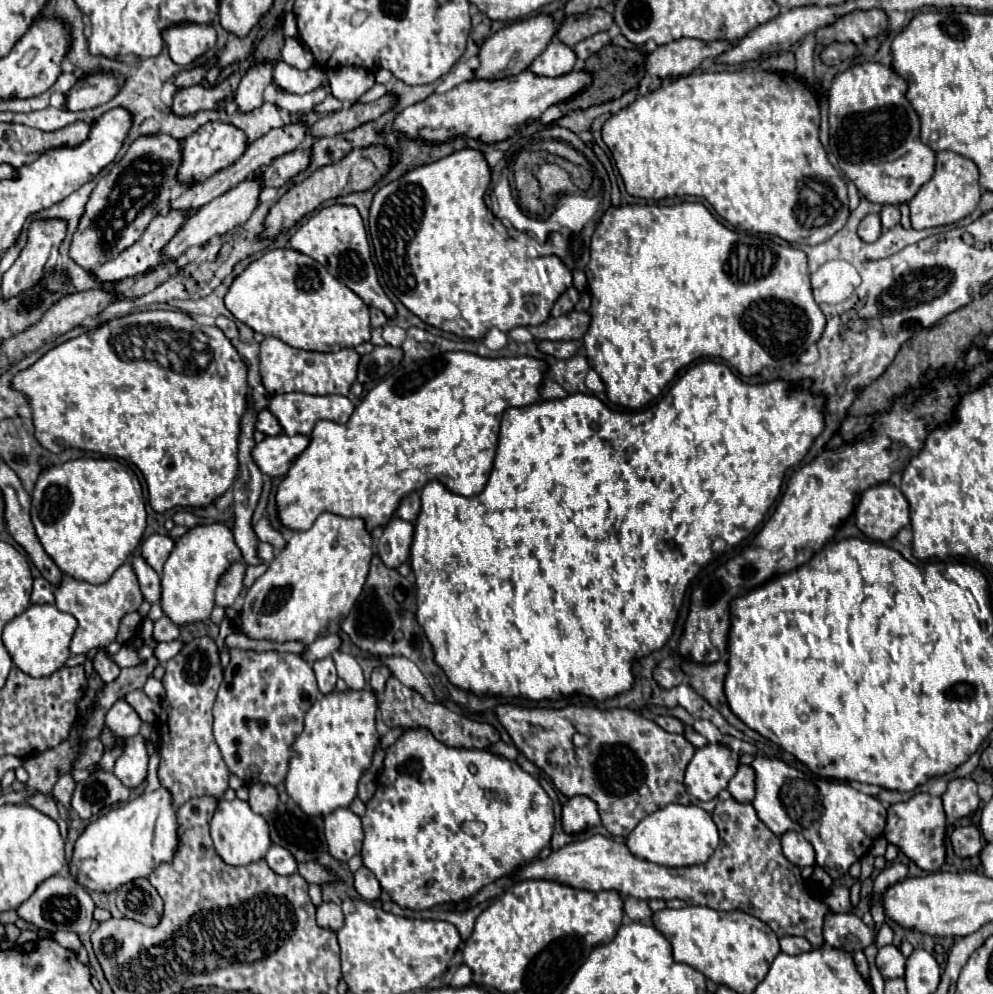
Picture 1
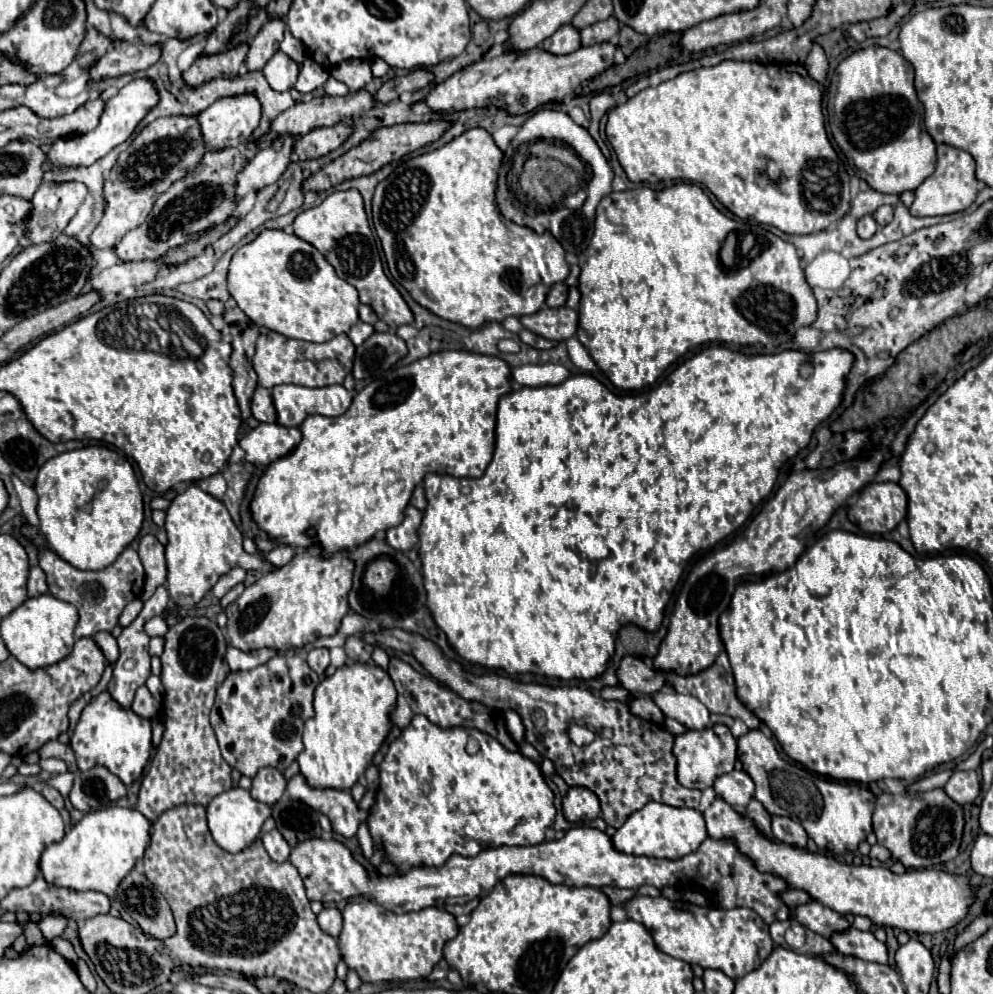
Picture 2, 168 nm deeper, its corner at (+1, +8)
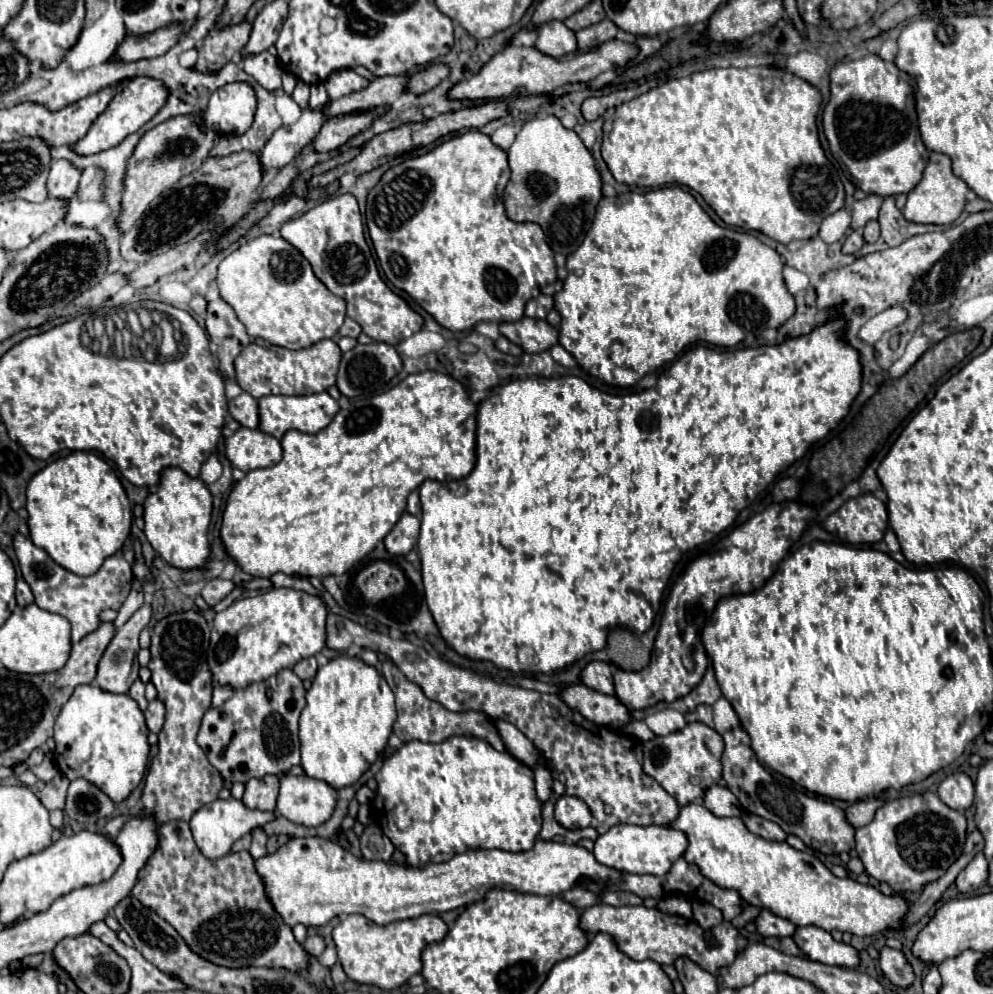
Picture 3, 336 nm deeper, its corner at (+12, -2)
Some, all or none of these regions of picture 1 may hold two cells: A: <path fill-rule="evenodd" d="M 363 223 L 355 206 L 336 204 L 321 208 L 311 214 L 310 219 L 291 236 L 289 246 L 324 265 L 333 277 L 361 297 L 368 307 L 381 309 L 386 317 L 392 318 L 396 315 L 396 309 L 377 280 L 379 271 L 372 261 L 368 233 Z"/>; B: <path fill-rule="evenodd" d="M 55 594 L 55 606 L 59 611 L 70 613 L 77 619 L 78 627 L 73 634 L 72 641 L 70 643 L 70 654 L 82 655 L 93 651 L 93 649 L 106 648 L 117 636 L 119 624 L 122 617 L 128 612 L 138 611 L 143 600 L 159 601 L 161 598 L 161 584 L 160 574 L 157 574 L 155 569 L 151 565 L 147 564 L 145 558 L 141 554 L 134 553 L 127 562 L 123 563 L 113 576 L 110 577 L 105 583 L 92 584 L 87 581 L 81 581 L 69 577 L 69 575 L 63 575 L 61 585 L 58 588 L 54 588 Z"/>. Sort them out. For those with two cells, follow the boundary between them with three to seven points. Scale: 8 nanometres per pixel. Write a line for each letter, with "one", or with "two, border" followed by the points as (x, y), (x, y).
A: one
B: two, border (129, 559), (136, 579), (144, 599)

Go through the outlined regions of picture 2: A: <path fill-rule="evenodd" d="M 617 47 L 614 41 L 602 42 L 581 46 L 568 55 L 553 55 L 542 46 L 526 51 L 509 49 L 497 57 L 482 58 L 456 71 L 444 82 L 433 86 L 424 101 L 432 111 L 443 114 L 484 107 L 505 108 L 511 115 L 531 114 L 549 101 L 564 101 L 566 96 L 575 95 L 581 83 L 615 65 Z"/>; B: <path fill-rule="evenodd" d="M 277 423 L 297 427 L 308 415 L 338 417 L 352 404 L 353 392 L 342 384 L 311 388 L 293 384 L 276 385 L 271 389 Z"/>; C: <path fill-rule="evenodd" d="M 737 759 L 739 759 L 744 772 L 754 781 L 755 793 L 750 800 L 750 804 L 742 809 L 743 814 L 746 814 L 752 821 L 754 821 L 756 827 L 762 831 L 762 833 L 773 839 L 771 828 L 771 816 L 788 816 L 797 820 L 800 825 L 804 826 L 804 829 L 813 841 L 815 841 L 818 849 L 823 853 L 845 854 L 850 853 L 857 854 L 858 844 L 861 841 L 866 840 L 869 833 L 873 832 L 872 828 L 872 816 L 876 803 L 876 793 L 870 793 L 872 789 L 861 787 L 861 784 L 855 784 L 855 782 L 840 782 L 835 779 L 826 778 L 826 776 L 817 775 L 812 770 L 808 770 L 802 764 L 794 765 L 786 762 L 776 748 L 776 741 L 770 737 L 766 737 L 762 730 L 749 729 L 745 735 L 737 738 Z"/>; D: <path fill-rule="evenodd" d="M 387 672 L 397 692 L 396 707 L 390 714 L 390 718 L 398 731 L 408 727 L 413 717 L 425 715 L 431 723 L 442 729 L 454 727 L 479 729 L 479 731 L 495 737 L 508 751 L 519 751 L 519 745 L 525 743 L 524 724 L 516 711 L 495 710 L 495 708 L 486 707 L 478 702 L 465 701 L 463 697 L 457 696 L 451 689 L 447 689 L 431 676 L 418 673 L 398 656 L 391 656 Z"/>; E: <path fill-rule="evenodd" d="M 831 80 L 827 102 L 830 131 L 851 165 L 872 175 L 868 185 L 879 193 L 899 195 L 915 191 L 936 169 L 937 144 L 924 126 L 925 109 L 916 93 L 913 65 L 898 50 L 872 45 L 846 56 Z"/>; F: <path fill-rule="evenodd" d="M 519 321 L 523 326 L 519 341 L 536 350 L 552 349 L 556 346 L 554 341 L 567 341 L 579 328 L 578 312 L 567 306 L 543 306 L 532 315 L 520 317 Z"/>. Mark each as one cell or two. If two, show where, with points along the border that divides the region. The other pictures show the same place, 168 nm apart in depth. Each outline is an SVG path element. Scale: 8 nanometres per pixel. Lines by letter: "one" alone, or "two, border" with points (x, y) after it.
A: one
B: one
C: two, border (753, 798), (763, 806), (771, 815)
D: two, border (503, 711), (502, 714), (507, 731), (518, 745)
E: one
F: two, border (523, 328), (525, 327), (553, 341)

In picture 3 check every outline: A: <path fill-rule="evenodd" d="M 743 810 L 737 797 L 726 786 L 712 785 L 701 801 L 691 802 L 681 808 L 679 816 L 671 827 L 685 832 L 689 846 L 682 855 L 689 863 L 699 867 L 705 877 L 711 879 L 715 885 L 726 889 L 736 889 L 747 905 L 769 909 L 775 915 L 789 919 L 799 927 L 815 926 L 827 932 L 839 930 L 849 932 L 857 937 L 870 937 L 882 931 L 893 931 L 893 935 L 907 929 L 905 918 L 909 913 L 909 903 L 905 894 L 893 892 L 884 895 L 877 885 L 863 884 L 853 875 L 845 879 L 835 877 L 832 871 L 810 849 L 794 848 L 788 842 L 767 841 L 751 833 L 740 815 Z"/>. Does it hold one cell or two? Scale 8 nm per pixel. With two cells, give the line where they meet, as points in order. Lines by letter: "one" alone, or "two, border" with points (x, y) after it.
A: two, border (700, 803), (718, 816), (739, 816)

